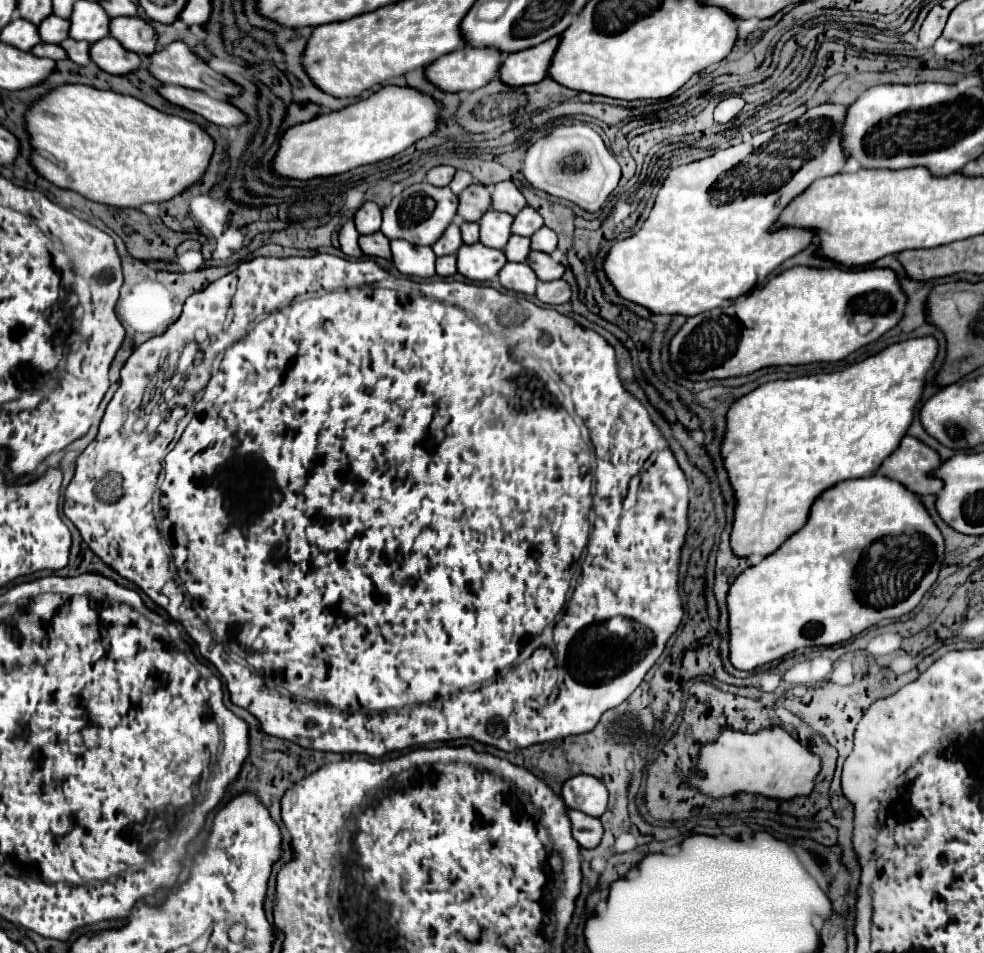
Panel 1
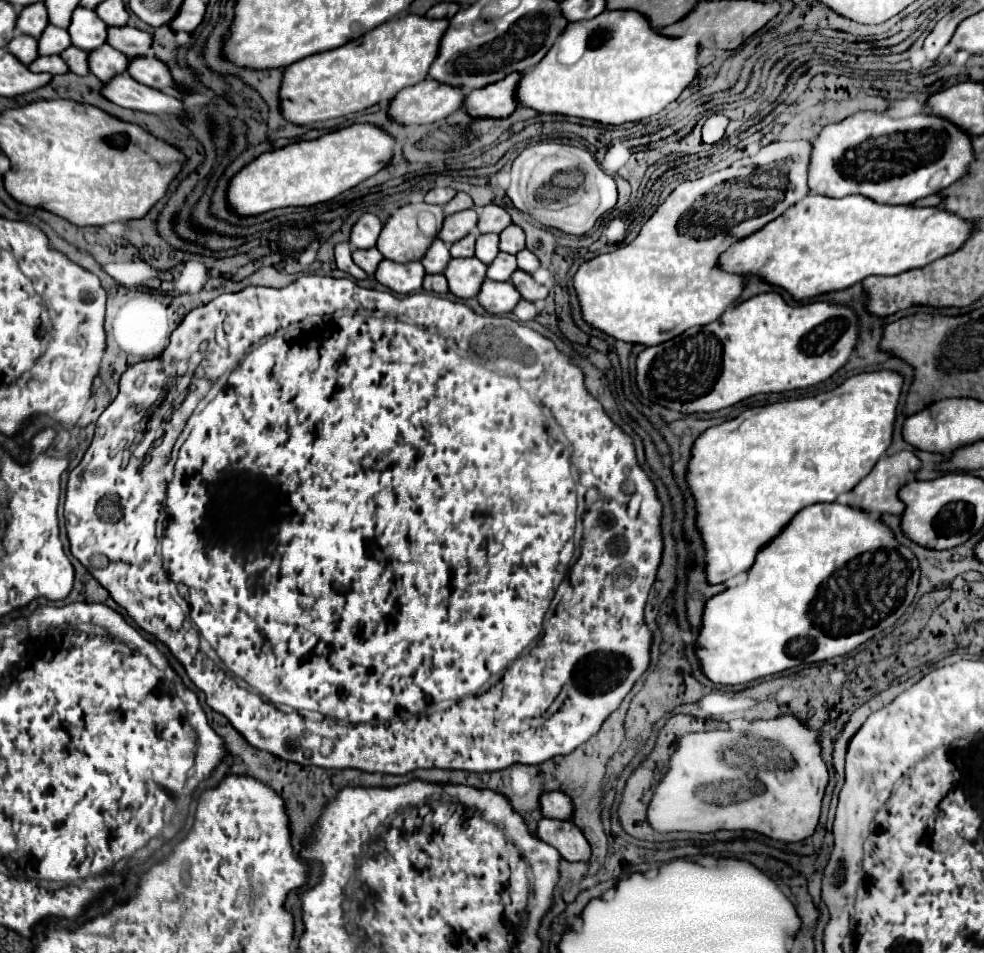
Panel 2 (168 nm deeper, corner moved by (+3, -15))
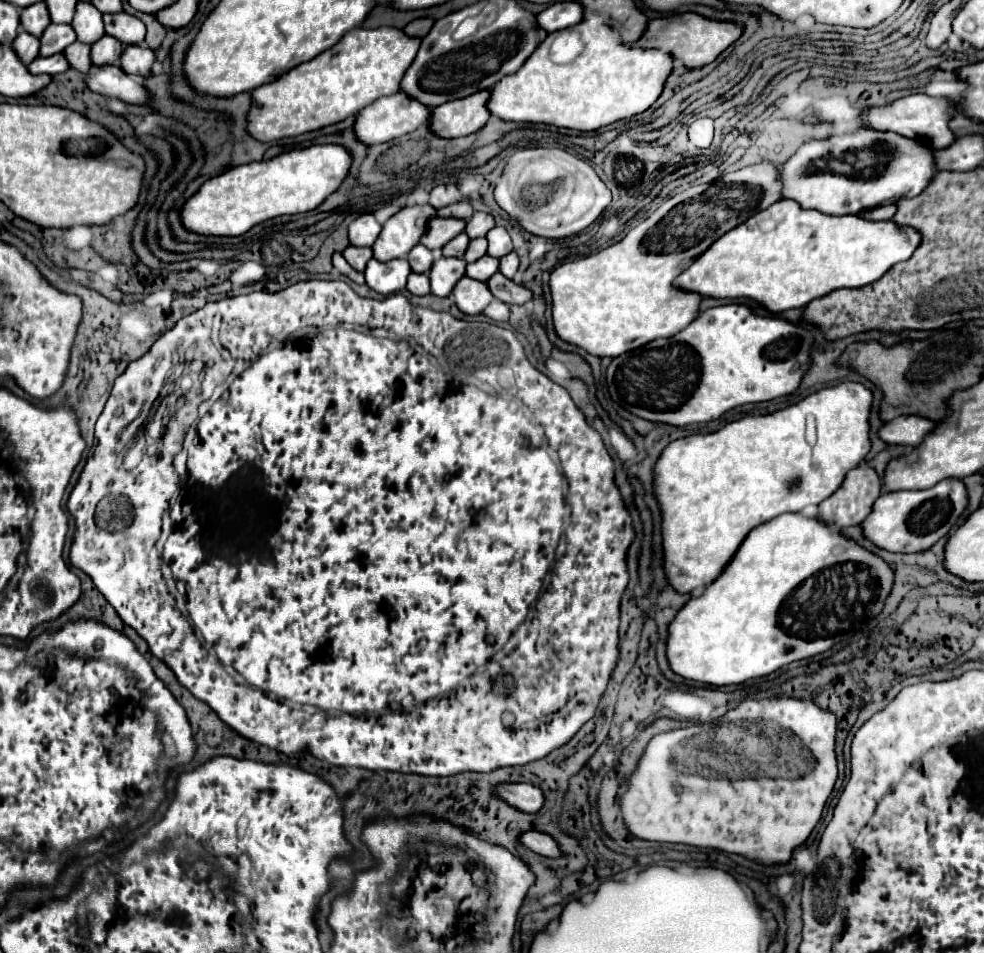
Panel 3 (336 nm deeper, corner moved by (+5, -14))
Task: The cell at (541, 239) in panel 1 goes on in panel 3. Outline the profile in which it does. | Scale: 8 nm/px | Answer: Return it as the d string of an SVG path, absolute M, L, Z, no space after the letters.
M511 251L509 255L501 257L501 265L499 265L499 271L505 275L505 277L513 277L519 269L519 255L515 255L515 251Z

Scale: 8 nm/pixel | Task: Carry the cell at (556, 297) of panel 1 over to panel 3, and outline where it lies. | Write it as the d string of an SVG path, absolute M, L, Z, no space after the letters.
M493 301L485 311L483 311L483 315L487 315L489 319L493 319L493 321L499 321L499 323L507 323L509 321L509 315L511 315L511 311L509 311L509 305L507 303L499 303L499 301Z

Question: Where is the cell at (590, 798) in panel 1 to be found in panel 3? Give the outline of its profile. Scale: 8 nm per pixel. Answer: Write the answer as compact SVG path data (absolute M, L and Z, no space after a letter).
M509 783L509 785L499 785L497 793L513 807L521 809L523 813L539 813L545 799L543 791L531 783Z

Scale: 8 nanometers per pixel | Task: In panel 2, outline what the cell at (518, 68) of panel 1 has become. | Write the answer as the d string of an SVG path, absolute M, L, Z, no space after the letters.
M521 74L505 76L497 84L473 90L465 96L463 108L471 118L507 118L515 110L515 90Z

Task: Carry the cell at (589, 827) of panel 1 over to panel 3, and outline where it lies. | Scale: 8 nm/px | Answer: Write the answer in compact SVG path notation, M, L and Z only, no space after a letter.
M527 831L521 835L521 843L529 849L533 849L535 853L539 855L545 855L545 857L559 857L559 855L565 855L561 851L561 845L547 833L541 833L541 831Z

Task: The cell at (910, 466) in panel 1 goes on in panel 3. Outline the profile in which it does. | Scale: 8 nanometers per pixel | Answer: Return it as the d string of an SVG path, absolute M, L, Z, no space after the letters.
M859 465L851 469L843 485L819 505L819 517L833 527L845 529L863 523L871 515L871 507L881 493L877 487L879 475L873 467Z

